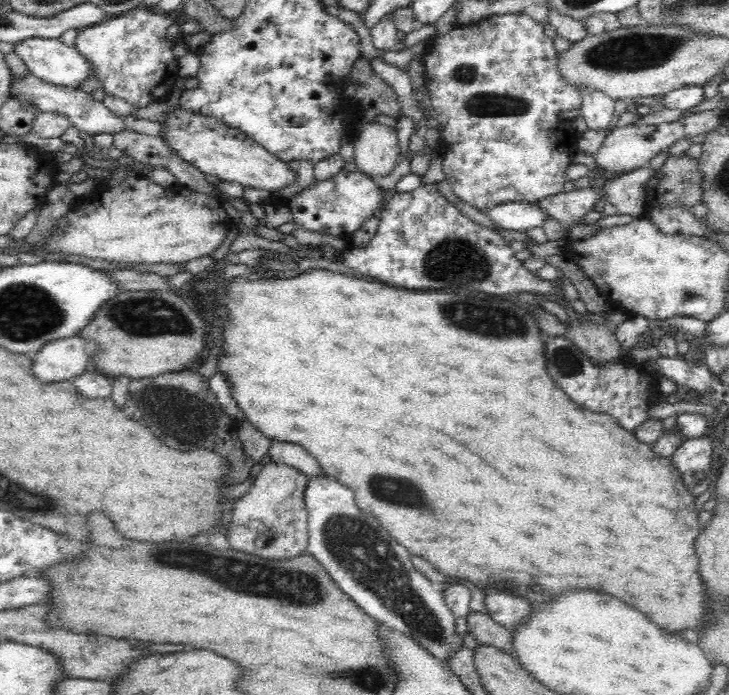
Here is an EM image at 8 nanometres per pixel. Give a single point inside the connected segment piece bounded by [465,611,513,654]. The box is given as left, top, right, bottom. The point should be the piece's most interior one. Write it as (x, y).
(485, 630)

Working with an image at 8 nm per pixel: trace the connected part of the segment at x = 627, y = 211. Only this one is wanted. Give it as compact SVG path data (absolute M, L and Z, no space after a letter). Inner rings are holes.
M646 167L612 176L601 190L607 205L614 205L618 214L630 215L633 219L643 218L646 212L645 186L651 172Z

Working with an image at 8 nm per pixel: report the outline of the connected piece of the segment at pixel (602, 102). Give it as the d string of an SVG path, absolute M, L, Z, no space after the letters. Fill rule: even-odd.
M580 88L580 93L582 93L582 106L580 108L580 114L583 115L584 120L588 126L588 130L592 132L603 132L610 133L614 128L612 128L612 118L614 118L615 110L615 100L612 100L609 96L606 96L604 92L596 92L591 90L591 88Z

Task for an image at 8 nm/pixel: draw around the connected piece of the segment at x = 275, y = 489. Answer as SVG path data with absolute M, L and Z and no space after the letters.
M264 462L255 471L250 489L233 504L224 546L266 560L292 560L307 552L308 511L304 503L308 476L286 464Z

